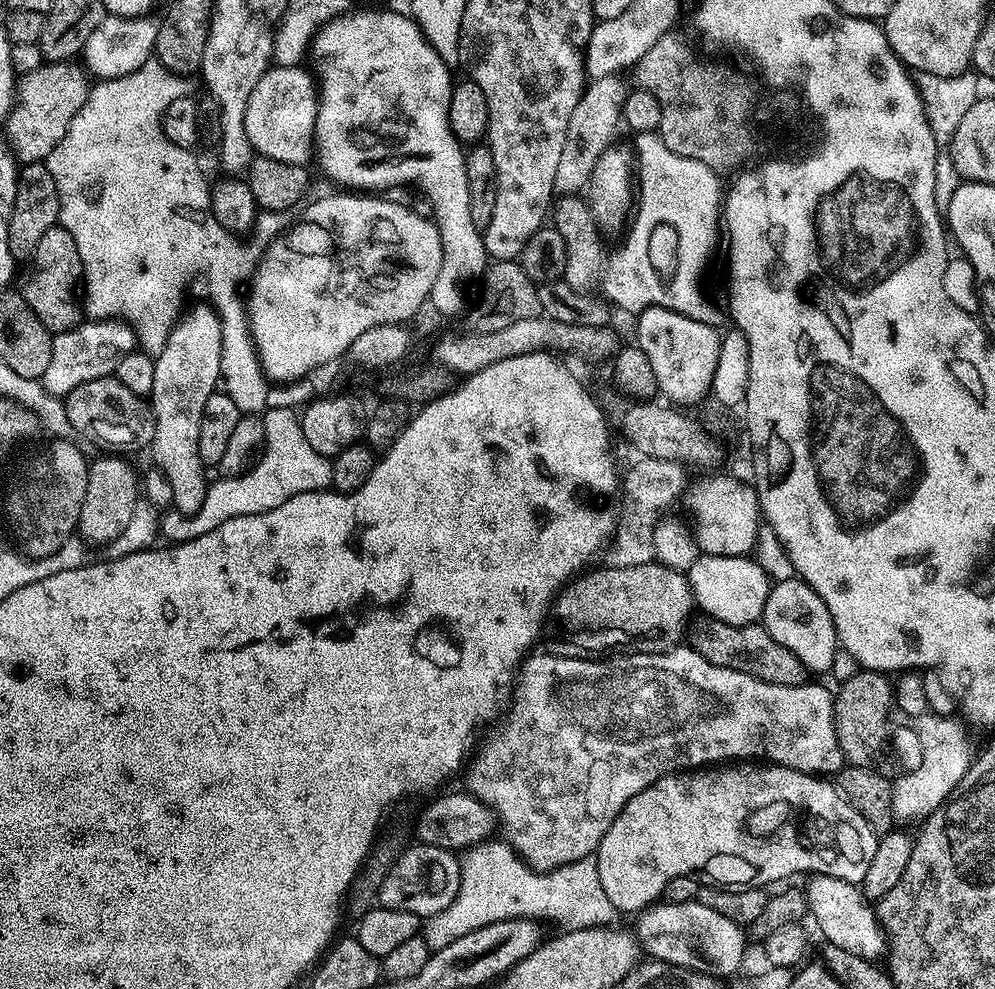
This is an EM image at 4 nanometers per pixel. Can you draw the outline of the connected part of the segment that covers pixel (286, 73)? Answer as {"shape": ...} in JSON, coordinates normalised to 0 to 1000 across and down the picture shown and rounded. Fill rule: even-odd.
{"shape":[[[280,67],[270,68],[270,71],[259,83],[251,97],[251,103],[247,109],[247,140],[251,140],[254,155],[275,160],[279,164],[288,166],[311,165],[314,154],[316,158],[316,143],[320,138],[320,118],[322,116],[322,97],[320,85],[313,72],[305,73],[305,68],[283,69]]]}

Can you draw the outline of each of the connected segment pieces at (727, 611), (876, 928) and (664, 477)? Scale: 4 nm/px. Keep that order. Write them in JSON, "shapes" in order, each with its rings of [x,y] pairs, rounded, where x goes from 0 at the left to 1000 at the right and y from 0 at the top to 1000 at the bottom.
{"shapes":[[[[701,561],[697,572],[689,580],[695,594],[695,605],[709,624],[725,627],[734,633],[759,631],[768,622],[774,585],[766,572],[752,562]]],[[[817,885],[813,890],[816,891],[810,894],[812,920],[815,929],[820,929],[825,944],[833,950],[832,954],[866,970],[883,972],[890,963],[890,947],[880,928],[877,915],[868,909],[867,901],[861,895],[851,894],[837,886]]],[[[642,462],[634,471],[628,483],[625,483],[625,497],[629,499],[629,516],[625,522],[625,528],[617,548],[617,566],[616,571],[621,574],[629,572],[641,572],[654,570],[658,567],[658,554],[655,551],[657,536],[664,526],[671,520],[671,514],[675,513],[682,505],[686,505],[691,493],[689,487],[690,474],[688,470],[681,468],[679,465],[659,464],[653,462]]]]}

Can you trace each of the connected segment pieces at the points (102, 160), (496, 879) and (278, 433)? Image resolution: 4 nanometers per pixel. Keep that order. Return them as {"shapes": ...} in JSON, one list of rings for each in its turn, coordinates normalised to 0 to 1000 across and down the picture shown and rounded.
{"shapes":[[[[154,59],[146,63],[139,71],[135,71],[123,79],[101,81],[91,88],[88,100],[85,102],[82,111],[78,111],[78,115],[74,115],[74,119],[70,123],[70,131],[66,131],[66,140],[62,140],[62,144],[58,144],[58,148],[54,148],[50,152],[46,163],[50,177],[54,179],[54,188],[58,188],[58,200],[60,201],[60,221],[58,226],[59,230],[66,232],[70,239],[74,241],[74,245],[78,248],[78,261],[82,261],[82,269],[84,270],[84,281],[82,284],[83,314],[92,322],[116,322],[132,329],[137,335],[140,351],[156,361],[160,360],[161,355],[167,350],[169,340],[173,337],[173,331],[177,329],[177,325],[183,319],[183,312],[186,310],[185,294],[188,293],[193,279],[199,278],[200,275],[209,275],[210,281],[213,282],[213,300],[211,300],[211,303],[219,312],[225,330],[225,349],[223,350],[223,366],[221,367],[223,394],[234,404],[235,411],[239,411],[239,415],[243,419],[261,419],[271,408],[271,405],[269,405],[271,385],[265,378],[265,370],[261,366],[261,359],[257,356],[250,322],[243,314],[247,307],[243,295],[241,299],[241,287],[248,288],[252,284],[259,270],[259,259],[256,259],[247,248],[237,247],[238,240],[234,236],[227,234],[218,224],[217,217],[213,215],[212,205],[209,205],[211,188],[209,190],[209,182],[205,179],[205,174],[201,171],[200,164],[197,163],[196,153],[193,150],[175,148],[175,144],[171,144],[165,139],[165,132],[161,126],[161,118],[165,116],[167,107],[171,107],[171,103],[175,103],[175,99],[183,99],[190,96],[191,89],[188,89],[185,85],[188,84],[184,78],[176,77],[173,73],[167,72],[160,61]]],[[[484,852],[465,862],[462,895],[456,912],[452,912],[448,920],[425,931],[424,945],[431,959],[437,961],[452,957],[452,952],[472,944],[472,940],[492,936],[492,932],[517,928],[571,930],[572,939],[606,938],[618,931],[615,929],[620,929],[617,912],[613,912],[613,908],[609,908],[609,900],[605,900],[605,888],[601,888],[598,865],[576,874],[566,874],[551,882],[540,882],[531,871],[523,869],[514,853],[498,852]]],[[[270,412],[263,421],[265,427],[265,452],[257,466],[248,477],[241,481],[225,481],[221,485],[214,484],[207,495],[207,504],[203,504],[203,512],[199,512],[197,518],[188,520],[169,516],[161,523],[161,537],[166,547],[176,548],[177,550],[186,550],[188,546],[199,544],[203,540],[211,540],[223,528],[231,524],[239,524],[247,520],[263,520],[283,512],[295,499],[308,499],[309,497],[325,497],[334,493],[334,465],[331,462],[320,459],[312,447],[308,447],[308,439],[304,439],[301,420],[289,413]]]]}

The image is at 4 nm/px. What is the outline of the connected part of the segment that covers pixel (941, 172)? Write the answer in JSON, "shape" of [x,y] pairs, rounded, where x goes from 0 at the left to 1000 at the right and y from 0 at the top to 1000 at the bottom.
{"shape":[[[974,71],[965,77],[931,77],[926,76],[923,81],[925,98],[929,104],[931,111],[931,119],[935,123],[935,131],[939,135],[939,144],[941,145],[941,167],[939,168],[939,176],[941,177],[941,187],[939,188],[939,196],[941,197],[941,206],[945,211],[952,211],[955,200],[959,196],[959,192],[967,184],[967,180],[962,176],[961,169],[957,163],[956,151],[957,141],[959,140],[959,131],[963,131],[963,123],[967,123],[967,118],[971,116],[971,111],[975,111],[975,107],[979,107],[982,101],[980,95],[980,81],[982,74]]]}

